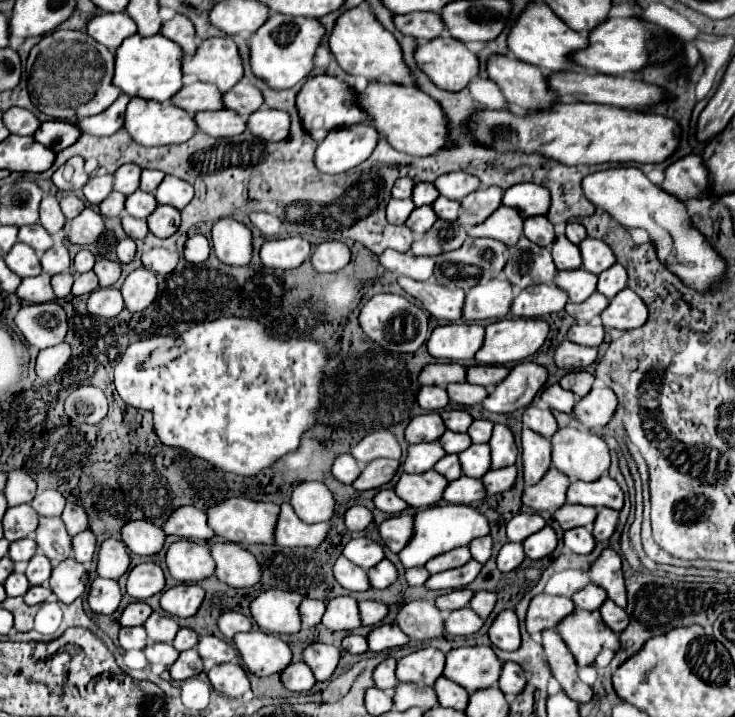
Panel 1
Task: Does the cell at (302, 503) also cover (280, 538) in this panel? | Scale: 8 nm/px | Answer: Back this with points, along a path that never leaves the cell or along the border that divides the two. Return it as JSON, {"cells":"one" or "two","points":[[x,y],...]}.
{"cells":"two","points":[[289,503],[300,520],[308,524],[329,523]]}

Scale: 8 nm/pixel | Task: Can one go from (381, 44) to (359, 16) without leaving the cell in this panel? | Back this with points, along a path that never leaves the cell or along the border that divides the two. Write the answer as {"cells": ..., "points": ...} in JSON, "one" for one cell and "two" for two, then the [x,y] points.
{"cells":"one","points":[[368,28]]}

